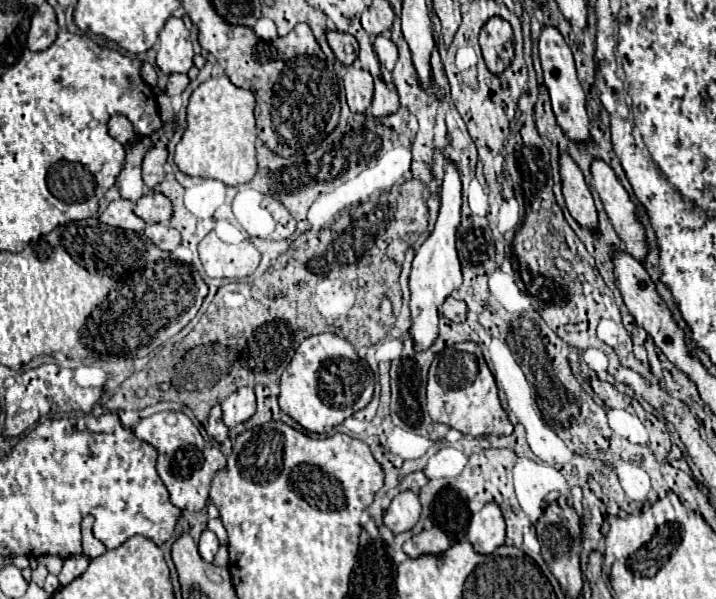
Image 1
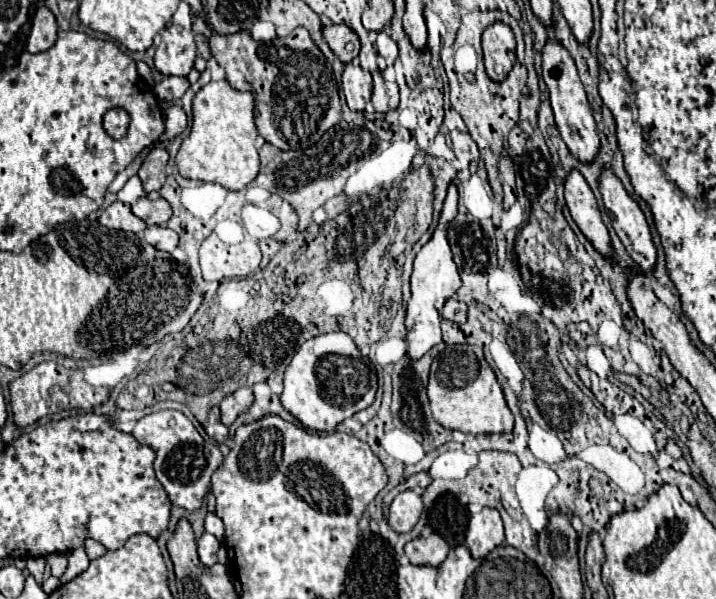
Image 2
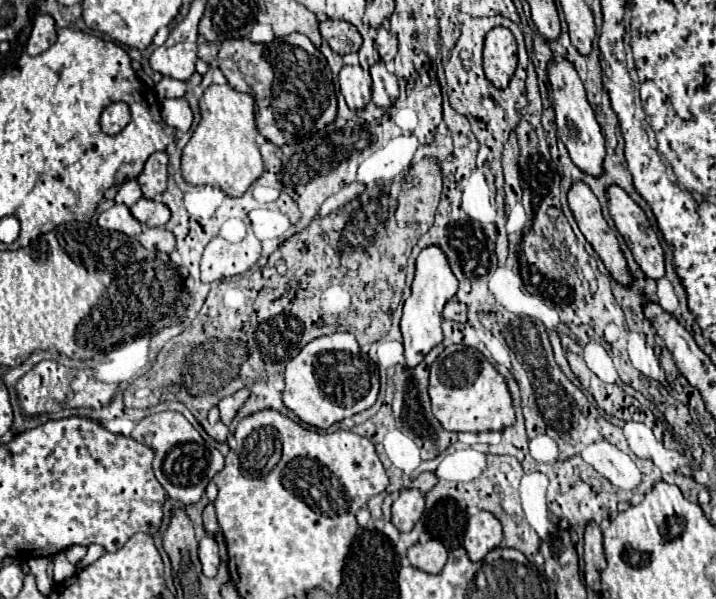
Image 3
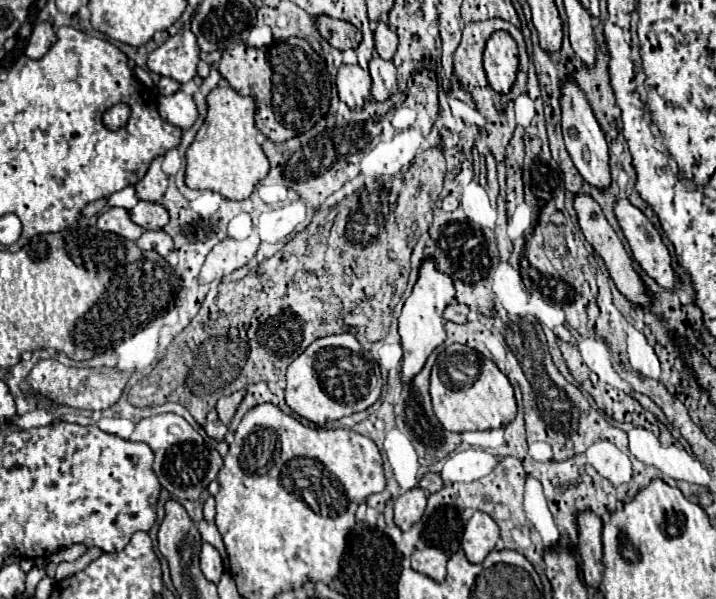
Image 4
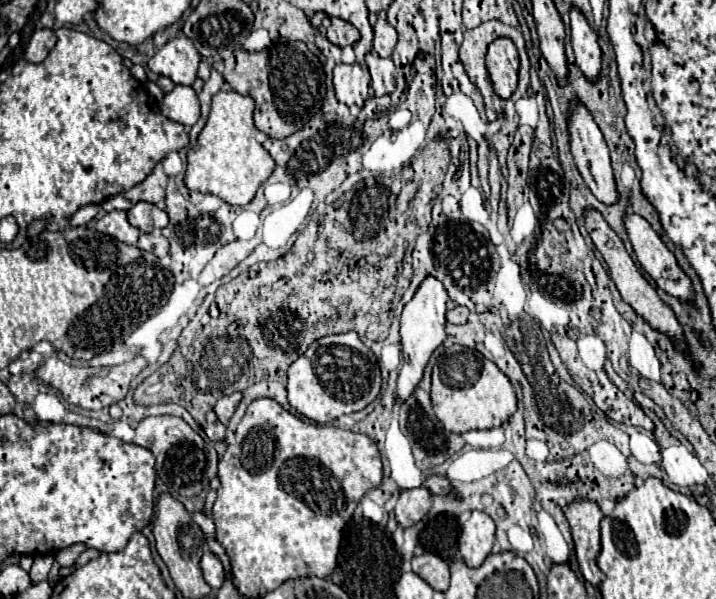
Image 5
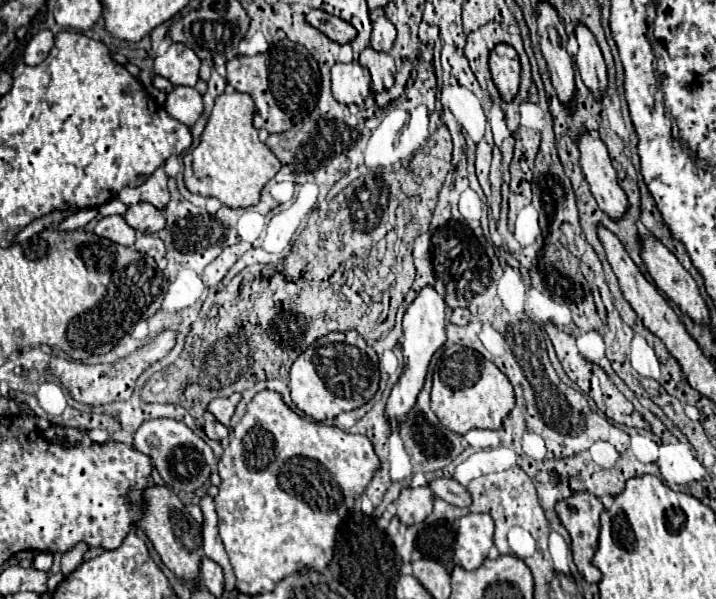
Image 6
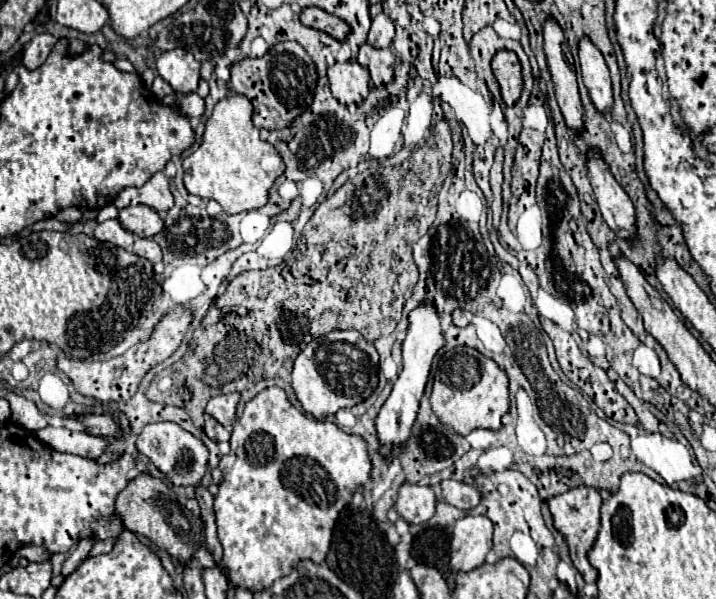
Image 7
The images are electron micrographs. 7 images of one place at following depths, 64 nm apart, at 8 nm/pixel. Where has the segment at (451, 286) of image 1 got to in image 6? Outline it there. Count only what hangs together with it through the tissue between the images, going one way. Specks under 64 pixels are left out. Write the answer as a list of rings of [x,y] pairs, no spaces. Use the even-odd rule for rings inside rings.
[[[426,286],[418,298],[410,304],[410,308],[404,314],[404,342],[402,342],[402,354],[404,354],[404,370],[398,378],[398,382],[394,384],[388,404],[386,404],[386,420],[390,424],[402,424],[404,416],[408,416],[408,412],[412,412],[414,404],[416,404],[416,396],[420,394],[420,388],[424,386],[424,378],[428,372],[428,364],[434,356],[434,352],[438,348],[444,346],[446,342],[446,334],[444,334],[444,312],[446,312],[446,304],[444,300],[438,296],[438,292],[430,286]]]

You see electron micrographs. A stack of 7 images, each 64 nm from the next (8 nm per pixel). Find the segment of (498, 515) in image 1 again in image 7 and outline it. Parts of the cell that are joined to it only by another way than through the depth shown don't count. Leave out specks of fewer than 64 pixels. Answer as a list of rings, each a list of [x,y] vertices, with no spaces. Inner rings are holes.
[[[464,516],[452,528],[450,570],[474,570],[492,548],[492,522],[486,516]]]

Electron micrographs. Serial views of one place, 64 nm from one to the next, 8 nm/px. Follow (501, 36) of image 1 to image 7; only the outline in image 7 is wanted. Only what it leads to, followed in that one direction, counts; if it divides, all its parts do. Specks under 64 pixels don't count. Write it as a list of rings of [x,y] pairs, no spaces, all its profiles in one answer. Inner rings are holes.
[[[500,50],[492,60],[492,70],[500,84],[500,92],[502,92],[506,106],[514,106],[518,102],[518,98],[522,94],[522,86],[524,86],[518,56],[514,52]]]

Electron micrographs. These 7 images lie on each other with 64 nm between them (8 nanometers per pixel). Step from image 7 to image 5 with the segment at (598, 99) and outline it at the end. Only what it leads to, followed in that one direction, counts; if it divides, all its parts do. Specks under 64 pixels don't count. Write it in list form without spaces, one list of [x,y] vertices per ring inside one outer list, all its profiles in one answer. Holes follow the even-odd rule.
[[[578,10],[570,12],[570,26],[576,64],[588,82],[598,82],[602,74],[602,50],[598,46],[598,36]]]

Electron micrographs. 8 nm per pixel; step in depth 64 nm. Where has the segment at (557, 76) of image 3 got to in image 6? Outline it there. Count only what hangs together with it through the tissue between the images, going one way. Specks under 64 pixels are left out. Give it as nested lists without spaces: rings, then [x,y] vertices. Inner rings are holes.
[[[588,132],[578,140],[580,148],[580,166],[582,172],[590,184],[590,190],[600,206],[600,210],[610,218],[610,220],[620,220],[628,212],[630,204],[628,198],[624,196],[624,190],[618,184],[616,170],[610,164],[608,150],[604,142],[600,140],[598,132]]]

